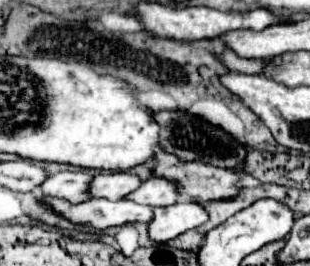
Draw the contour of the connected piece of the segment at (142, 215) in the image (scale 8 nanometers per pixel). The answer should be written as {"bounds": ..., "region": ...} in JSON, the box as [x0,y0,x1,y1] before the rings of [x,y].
{"bounds":[46,197,154,229],"region":[[[46,197],[46,203],[72,223],[84,223],[92,225],[96,229],[108,229],[114,225],[124,223],[136,223],[144,221],[150,223],[150,217],[154,217],[154,211],[150,205],[140,205],[134,201],[110,201],[110,199],[88,199],[84,203],[72,205],[64,199]]]}

